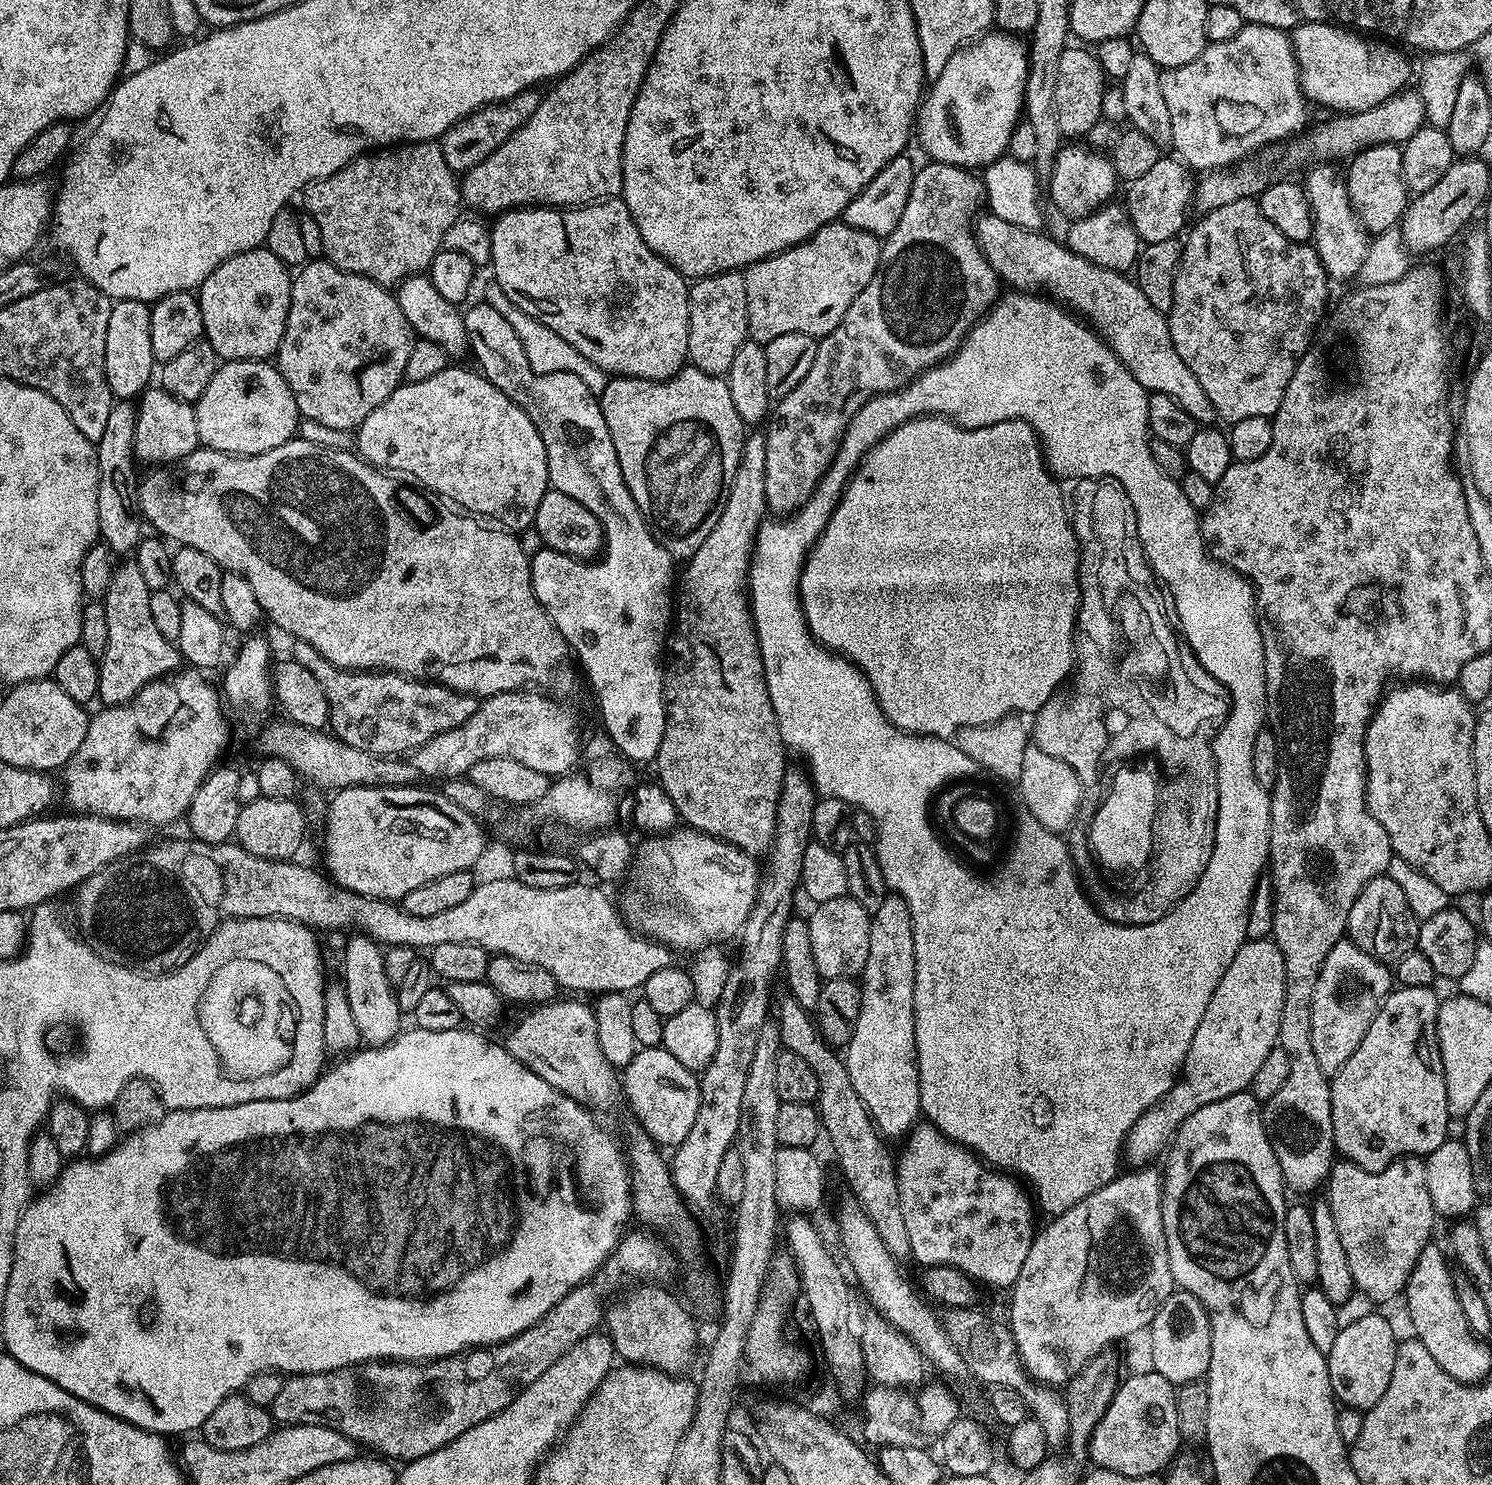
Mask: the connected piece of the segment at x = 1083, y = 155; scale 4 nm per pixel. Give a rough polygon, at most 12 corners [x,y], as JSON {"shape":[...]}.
{"shape":[[1084,142],[1061,147],[1046,196],[1081,220],[1113,199],[1116,168]]}

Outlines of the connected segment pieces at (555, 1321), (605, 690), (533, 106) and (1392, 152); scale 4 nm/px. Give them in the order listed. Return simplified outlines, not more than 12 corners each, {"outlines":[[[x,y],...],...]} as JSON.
{"outlines":[[[595,1283],[530,1330],[427,1362],[289,1375],[281,1425],[422,1458],[601,1327]],[[463,309],[471,359],[526,410],[599,558],[533,559],[540,605],[625,761],[655,761],[674,557],[599,399]],[[539,91],[479,108],[438,141],[446,166],[478,166],[538,110]],[[1401,149],[1351,157],[1348,197],[1364,229],[1397,227],[1410,203]]]}

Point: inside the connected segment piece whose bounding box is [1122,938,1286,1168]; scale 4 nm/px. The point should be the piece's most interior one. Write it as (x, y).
(1242, 1024)

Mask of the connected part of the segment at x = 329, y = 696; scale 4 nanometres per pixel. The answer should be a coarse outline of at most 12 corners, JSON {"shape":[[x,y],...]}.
{"shape":[[297,660],[326,690],[331,735],[376,756],[460,728],[477,697],[398,672]]}

